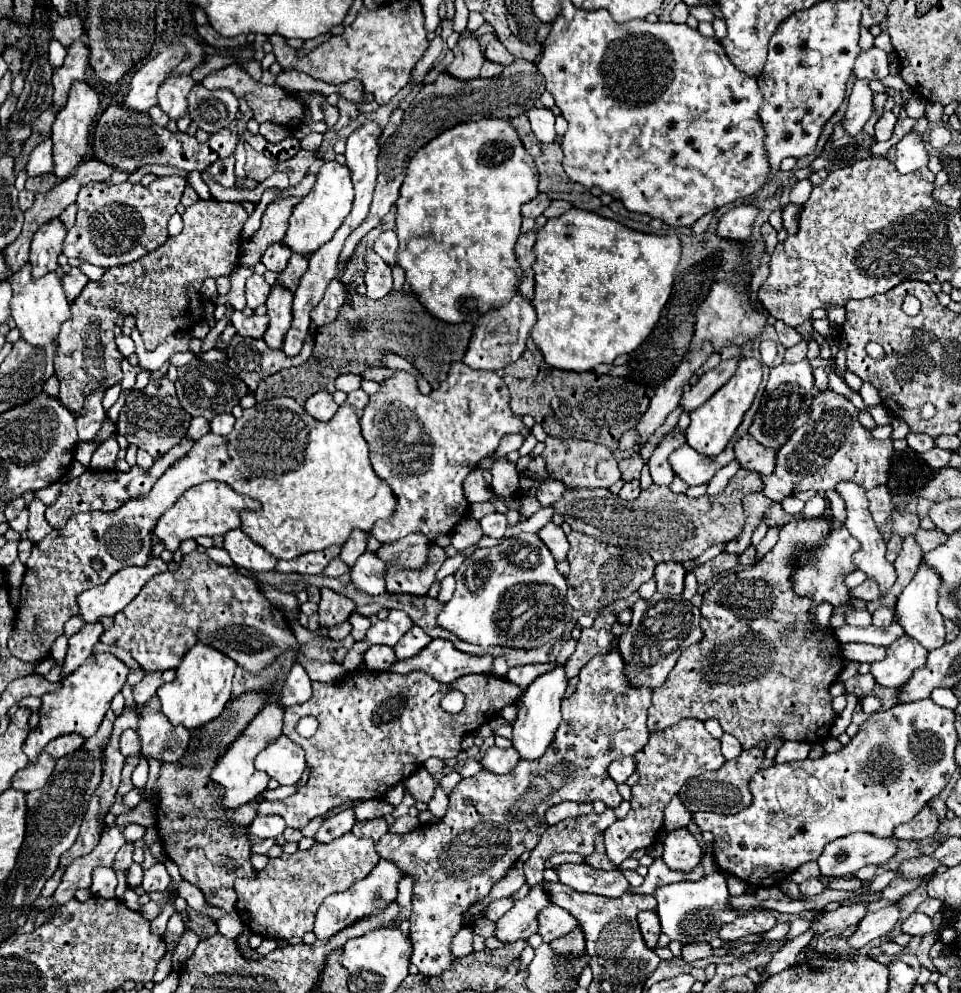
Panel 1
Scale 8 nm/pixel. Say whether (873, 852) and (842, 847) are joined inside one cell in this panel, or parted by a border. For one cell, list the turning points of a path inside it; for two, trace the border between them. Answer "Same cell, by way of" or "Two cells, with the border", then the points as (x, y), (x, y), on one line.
Same cell, by way of (858, 849)

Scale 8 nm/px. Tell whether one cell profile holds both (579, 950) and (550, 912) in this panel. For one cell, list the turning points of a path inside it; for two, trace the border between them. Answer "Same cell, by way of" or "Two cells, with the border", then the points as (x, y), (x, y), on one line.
Two cells, with the border (549, 944), (553, 942), (553, 940), (558, 940), (563, 936), (570, 935), (571, 932), (576, 931), (576, 929), (580, 927)

